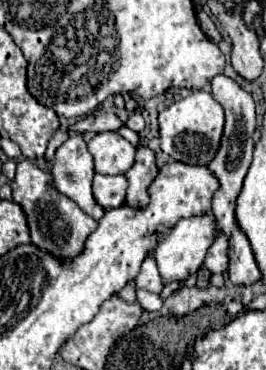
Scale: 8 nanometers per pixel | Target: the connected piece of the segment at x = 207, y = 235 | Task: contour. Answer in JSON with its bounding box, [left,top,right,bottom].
[154,214,218,284]

